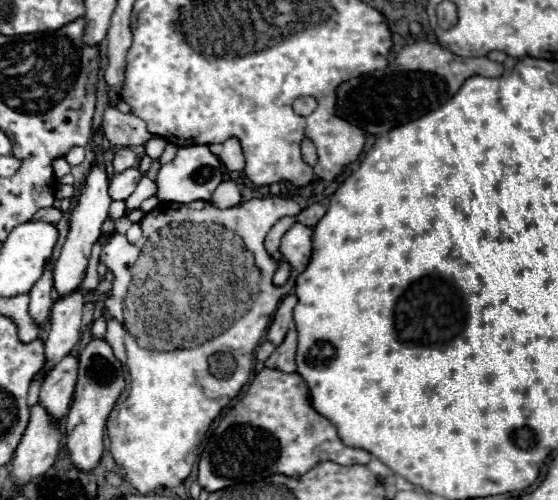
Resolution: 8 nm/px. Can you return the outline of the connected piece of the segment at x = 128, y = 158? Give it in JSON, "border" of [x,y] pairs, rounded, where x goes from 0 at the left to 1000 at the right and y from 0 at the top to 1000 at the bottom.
{"border":[[[215,296],[208,308],[204,308],[204,320],[201,320],[201,332],[204,332],[204,348],[215,348],[222,344],[226,336],[237,336],[244,328],[247,312],[237,296]]]}

